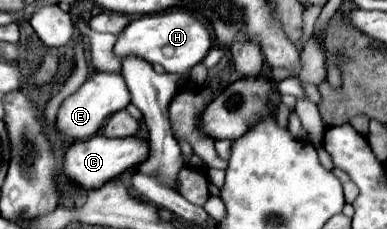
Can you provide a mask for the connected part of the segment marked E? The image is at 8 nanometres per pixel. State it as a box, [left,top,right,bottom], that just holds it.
[56,73,130,141]

